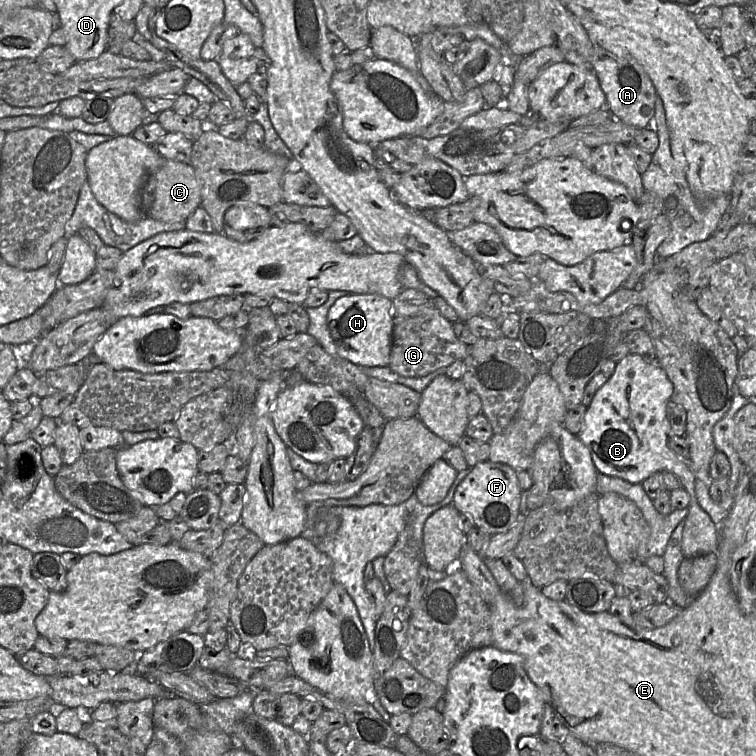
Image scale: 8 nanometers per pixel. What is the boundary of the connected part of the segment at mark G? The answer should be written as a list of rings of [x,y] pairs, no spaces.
[[[437,308],[424,309],[420,314],[396,321],[393,328],[389,367],[404,377],[423,377],[438,369],[446,369],[457,360],[464,360],[469,346],[458,339],[453,323],[442,316]]]

